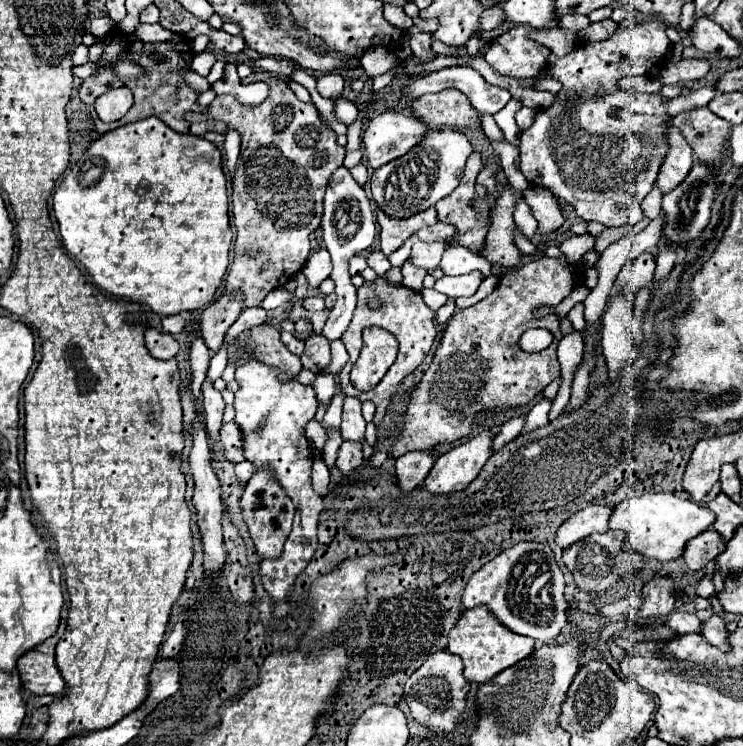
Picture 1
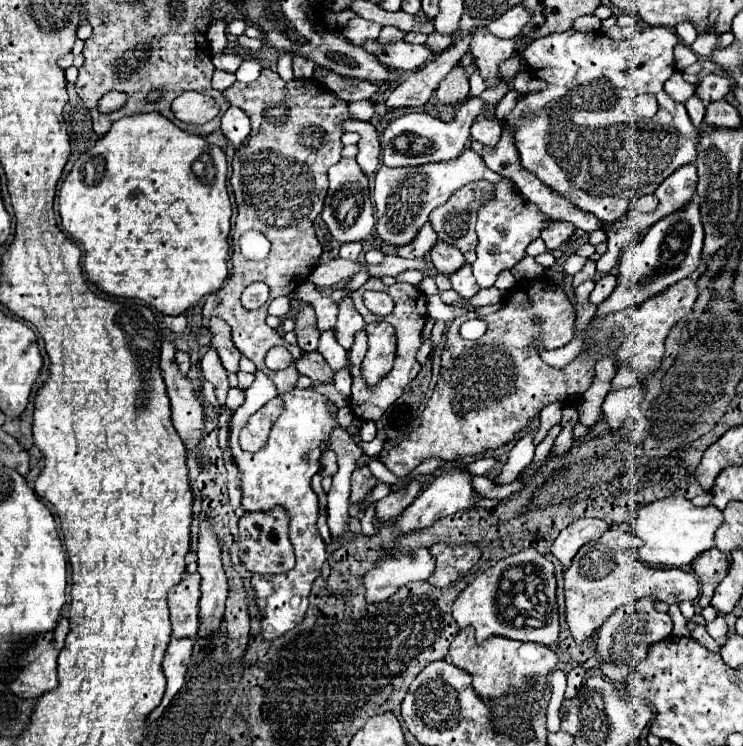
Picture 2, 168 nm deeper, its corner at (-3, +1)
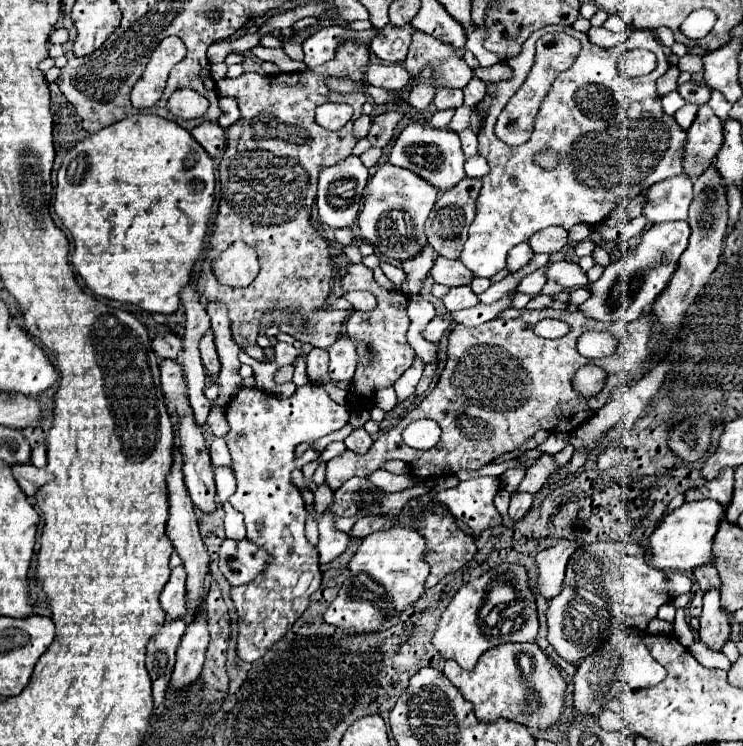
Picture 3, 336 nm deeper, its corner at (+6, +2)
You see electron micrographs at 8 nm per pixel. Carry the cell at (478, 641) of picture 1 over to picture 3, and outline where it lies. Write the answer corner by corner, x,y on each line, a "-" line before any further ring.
501,644
493,650
487,650
475,670
461,670
453,662
445,662
443,674
451,680
451,684
469,700
475,708
475,716
491,724
499,718
519,722
527,728
547,730
563,714
563,696
567,684
561,678
557,666
553,666
547,654
537,644

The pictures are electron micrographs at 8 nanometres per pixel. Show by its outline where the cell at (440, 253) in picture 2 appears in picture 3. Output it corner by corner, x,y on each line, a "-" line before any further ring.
439,256
435,260
433,270
431,270
431,278
437,284
445,284
449,288
455,288
455,286
469,286
471,280
475,278
475,274
463,262

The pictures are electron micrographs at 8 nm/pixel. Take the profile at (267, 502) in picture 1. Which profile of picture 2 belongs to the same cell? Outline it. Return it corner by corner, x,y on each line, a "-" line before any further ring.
272,507
270,511
248,511
240,517
240,559
252,573
286,573
294,567
296,555
288,539
290,517
284,507

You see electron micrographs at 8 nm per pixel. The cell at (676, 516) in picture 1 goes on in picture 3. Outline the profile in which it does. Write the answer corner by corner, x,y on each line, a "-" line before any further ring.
715,500
687,502
681,508
667,514
649,536
649,546
653,554
651,564
657,566
659,570
677,570
677,572
691,572
697,566
711,564
713,540
723,516
725,516
725,506

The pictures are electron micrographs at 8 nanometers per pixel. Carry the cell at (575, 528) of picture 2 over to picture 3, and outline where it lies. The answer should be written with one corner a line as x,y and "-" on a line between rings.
557,540
553,548
547,548
535,556
537,564
537,590
545,600
551,600
561,594
561,584
563,584
563,574
569,556
575,552
573,542

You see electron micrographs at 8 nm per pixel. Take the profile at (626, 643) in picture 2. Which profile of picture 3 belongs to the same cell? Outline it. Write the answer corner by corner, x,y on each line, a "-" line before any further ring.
623,628
615,632
597,654
591,654
591,658
585,658
577,666
577,674
573,676
575,692
573,692
573,708
581,716
597,718
601,708
605,708
613,698
627,692
637,692
641,688
651,688
659,684
665,678
665,668
653,660
645,644
641,642
639,632
629,632
629,628

